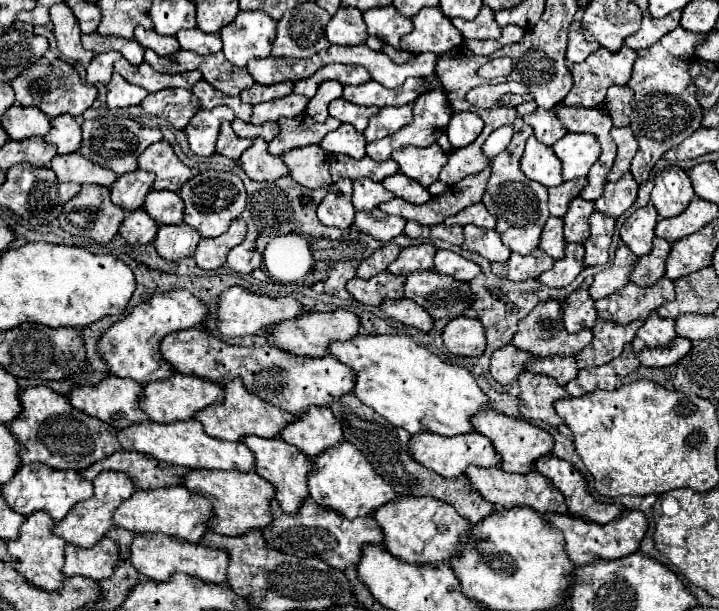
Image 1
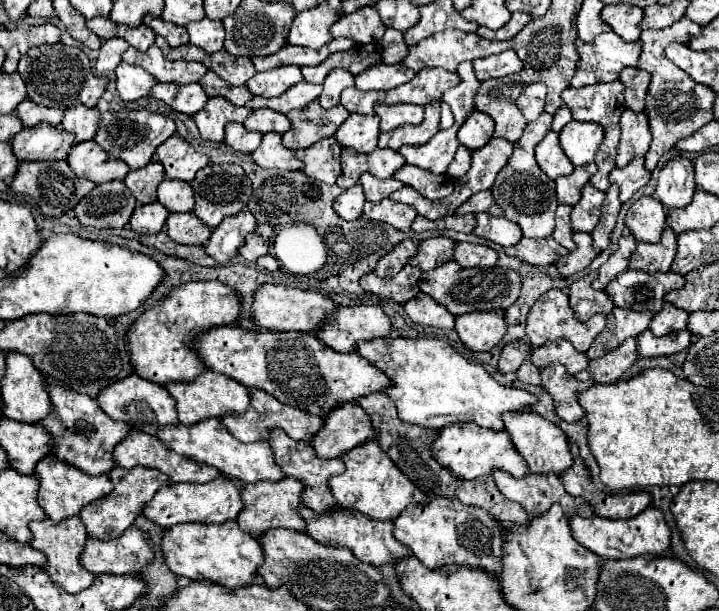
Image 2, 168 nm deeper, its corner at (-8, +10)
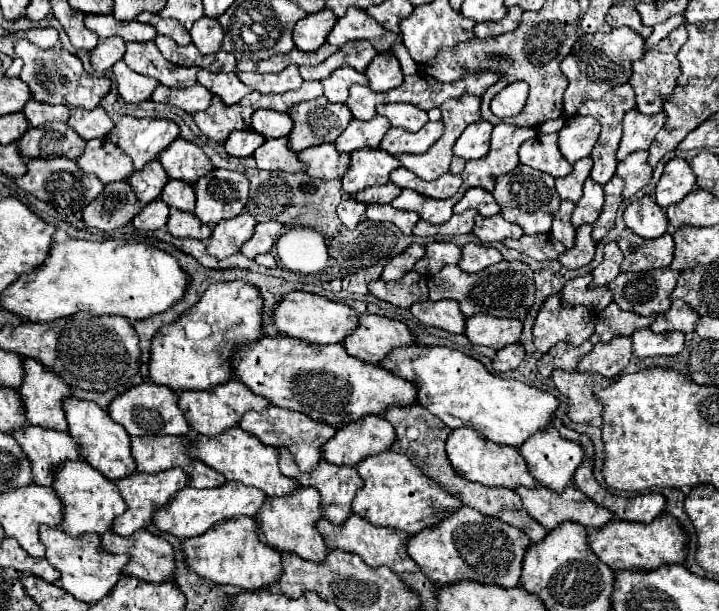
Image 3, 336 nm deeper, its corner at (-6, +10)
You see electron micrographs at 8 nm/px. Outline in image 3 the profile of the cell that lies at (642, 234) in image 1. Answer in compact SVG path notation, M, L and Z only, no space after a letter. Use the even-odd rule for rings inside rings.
M644 196L628 204L624 210L624 222L632 232L644 238L658 238L668 230L666 210L660 208L652 196Z

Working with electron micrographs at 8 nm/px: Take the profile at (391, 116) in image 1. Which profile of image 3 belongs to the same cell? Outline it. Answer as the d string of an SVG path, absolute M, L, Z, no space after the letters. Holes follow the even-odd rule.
M380 104L376 110L386 116L392 126L406 128L410 132L418 132L428 122L428 114L414 104Z

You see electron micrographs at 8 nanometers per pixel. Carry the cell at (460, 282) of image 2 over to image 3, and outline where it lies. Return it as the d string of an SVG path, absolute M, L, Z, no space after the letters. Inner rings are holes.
M512 260L512 262L498 262L494 266L488 266L482 272L466 274L458 266L446 266L430 280L430 300L456 300L460 302L460 310L466 316L474 314L490 314L498 318L516 318L524 320L528 310L534 306L534 272L528 264Z

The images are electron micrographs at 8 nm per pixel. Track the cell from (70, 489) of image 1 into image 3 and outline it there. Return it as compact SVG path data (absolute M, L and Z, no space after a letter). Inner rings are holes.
M86 460L78 462L64 462L64 466L58 468L54 478L54 490L58 492L62 504L64 504L64 518L62 518L62 530L74 538L82 534L98 534L110 530L112 520L122 516L126 512L126 502L116 486L116 482L102 476L98 470L94 470Z

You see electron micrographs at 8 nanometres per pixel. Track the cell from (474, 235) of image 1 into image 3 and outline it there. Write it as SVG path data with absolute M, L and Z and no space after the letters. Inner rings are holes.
M496 214L496 216L476 216L474 220L474 230L472 230L484 244L490 244L490 242L502 242L506 238L520 238L524 232L518 224L512 224L508 220L502 218L502 214Z

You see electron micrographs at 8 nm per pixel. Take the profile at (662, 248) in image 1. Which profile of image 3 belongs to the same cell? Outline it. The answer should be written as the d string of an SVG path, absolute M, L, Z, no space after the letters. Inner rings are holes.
M624 232L616 238L618 248L624 254L622 270L624 272L646 272L656 268L666 268L672 262L672 234L666 232L660 238L646 240L634 232Z

